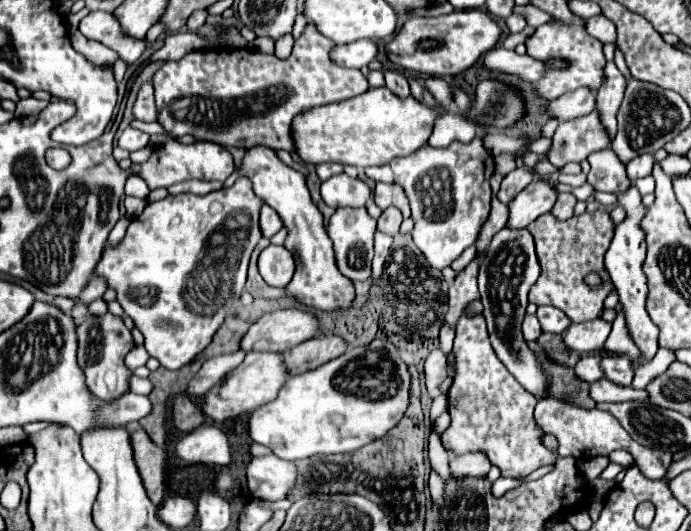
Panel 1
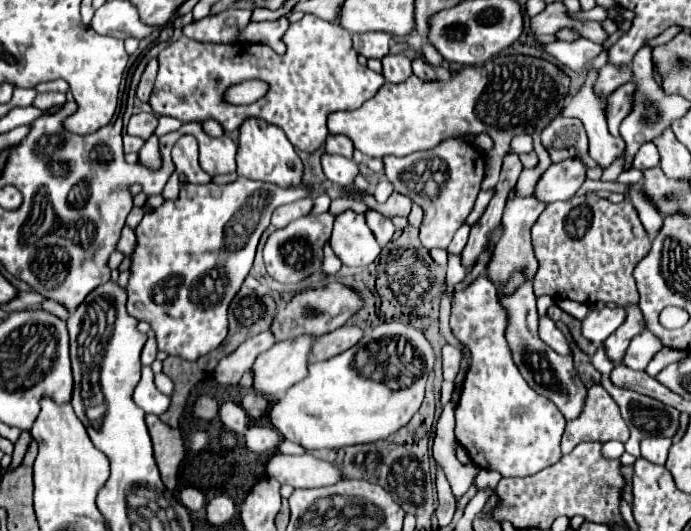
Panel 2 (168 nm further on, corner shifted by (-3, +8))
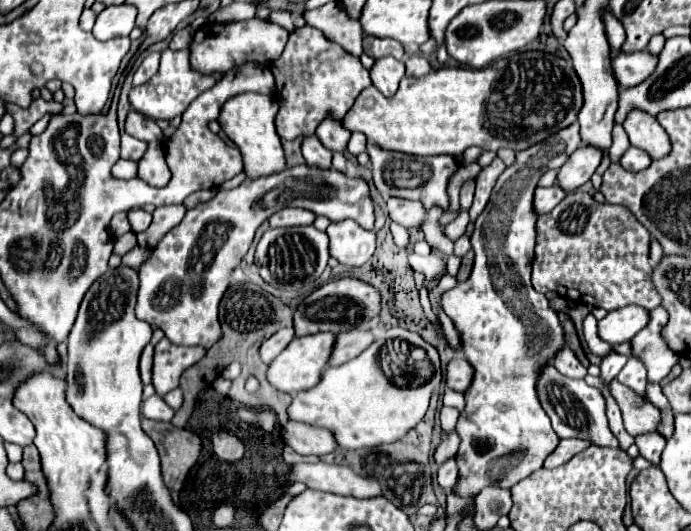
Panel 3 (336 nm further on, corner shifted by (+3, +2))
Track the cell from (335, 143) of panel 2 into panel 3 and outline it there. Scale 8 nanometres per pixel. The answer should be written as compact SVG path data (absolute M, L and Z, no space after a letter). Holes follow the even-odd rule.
M326 118L316 128L316 138L332 152L346 152L350 134L348 134L348 130L344 130L344 126L340 126L340 122L332 122L332 118L330 120Z

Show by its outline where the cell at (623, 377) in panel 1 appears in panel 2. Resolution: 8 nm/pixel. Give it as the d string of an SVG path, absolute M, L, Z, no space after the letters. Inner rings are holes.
M644 328L642 334L634 336L634 340L628 346L628 352L624 356L624 364L636 370L646 370L648 362L662 350L664 346L660 344L660 340L648 330Z

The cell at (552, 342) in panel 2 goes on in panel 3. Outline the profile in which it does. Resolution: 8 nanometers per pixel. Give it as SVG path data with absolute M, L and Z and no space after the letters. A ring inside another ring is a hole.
M564 346L562 350L556 352L556 356L552 358L552 364L564 376L570 376L570 378L584 378L586 376L586 368L578 362L578 358L574 356L574 352L568 346Z

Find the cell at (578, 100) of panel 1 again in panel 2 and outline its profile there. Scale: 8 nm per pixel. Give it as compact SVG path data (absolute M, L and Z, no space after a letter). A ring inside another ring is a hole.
M606 64L600 70L598 82L596 82L596 90L602 96L608 96L610 92L614 92L618 86L630 82L634 78L632 68L614 68L614 64Z

